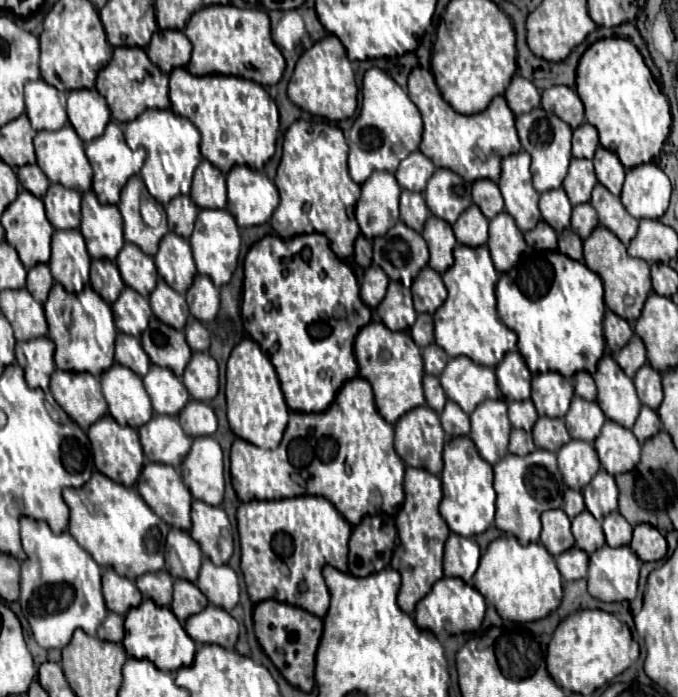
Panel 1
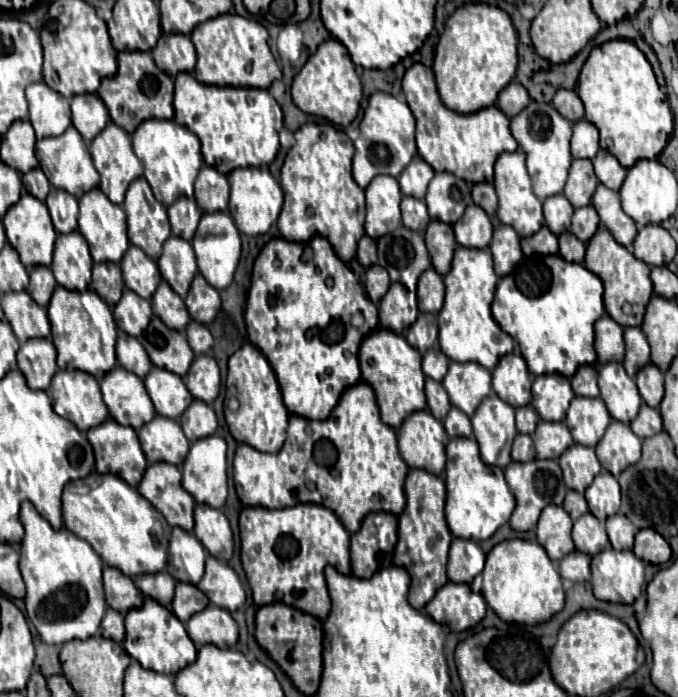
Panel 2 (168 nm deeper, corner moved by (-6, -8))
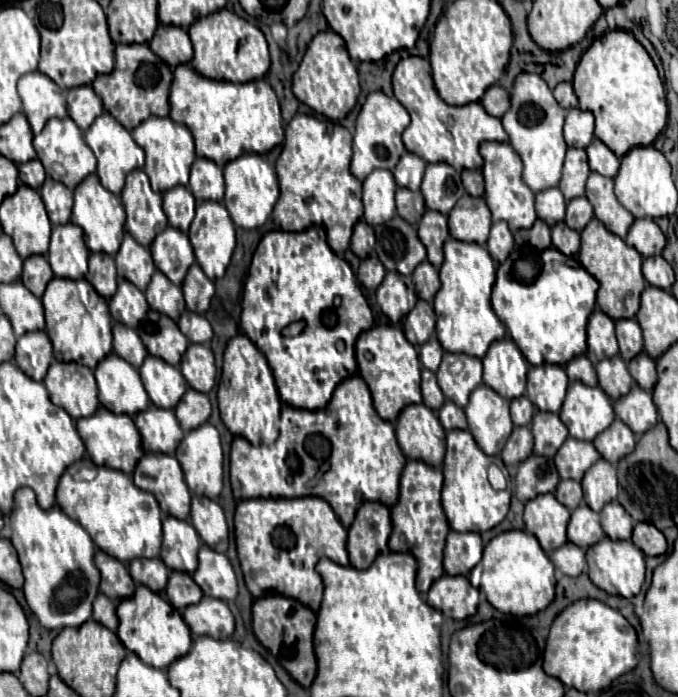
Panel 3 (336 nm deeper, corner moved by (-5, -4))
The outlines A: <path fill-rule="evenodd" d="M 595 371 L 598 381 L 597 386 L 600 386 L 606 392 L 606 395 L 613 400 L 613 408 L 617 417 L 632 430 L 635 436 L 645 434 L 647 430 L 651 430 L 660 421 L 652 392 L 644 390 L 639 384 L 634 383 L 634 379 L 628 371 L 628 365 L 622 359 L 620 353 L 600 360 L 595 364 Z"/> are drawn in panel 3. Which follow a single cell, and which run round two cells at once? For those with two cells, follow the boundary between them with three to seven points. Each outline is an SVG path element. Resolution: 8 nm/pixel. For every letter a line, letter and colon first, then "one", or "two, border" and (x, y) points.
A: two, border (634, 383), (623, 395), (618, 396), (613, 401)

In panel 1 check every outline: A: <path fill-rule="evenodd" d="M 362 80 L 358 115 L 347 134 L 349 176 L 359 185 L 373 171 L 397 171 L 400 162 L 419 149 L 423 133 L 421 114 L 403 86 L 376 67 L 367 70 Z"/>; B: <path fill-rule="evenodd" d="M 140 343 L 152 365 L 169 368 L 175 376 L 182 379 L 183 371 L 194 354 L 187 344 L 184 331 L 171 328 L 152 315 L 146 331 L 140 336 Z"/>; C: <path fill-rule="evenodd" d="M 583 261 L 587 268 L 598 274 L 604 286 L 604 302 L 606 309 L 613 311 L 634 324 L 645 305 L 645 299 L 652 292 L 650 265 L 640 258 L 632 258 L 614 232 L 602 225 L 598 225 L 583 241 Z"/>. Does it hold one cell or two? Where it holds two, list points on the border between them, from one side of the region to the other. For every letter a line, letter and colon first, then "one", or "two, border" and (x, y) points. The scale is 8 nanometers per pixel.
A: one
B: one
C: one

